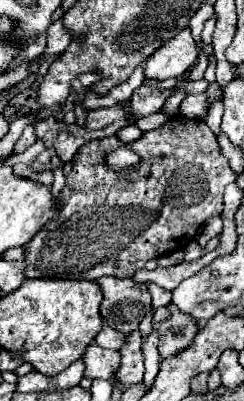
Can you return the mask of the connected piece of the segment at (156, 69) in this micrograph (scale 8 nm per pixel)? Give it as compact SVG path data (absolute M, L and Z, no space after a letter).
M183 30L175 40L169 40L155 56L145 62L145 78L167 80L177 78L189 70L197 58L197 48L189 30Z

